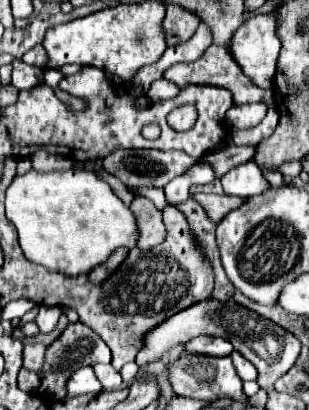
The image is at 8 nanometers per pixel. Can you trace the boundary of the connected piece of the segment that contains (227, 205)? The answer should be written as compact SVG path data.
M195 194L193 198L197 198L203 208L211 214L211 220L213 222L219 222L225 214L229 214L231 210L239 208L241 202L245 202L247 198L241 198L241 196L217 196L217 194Z

